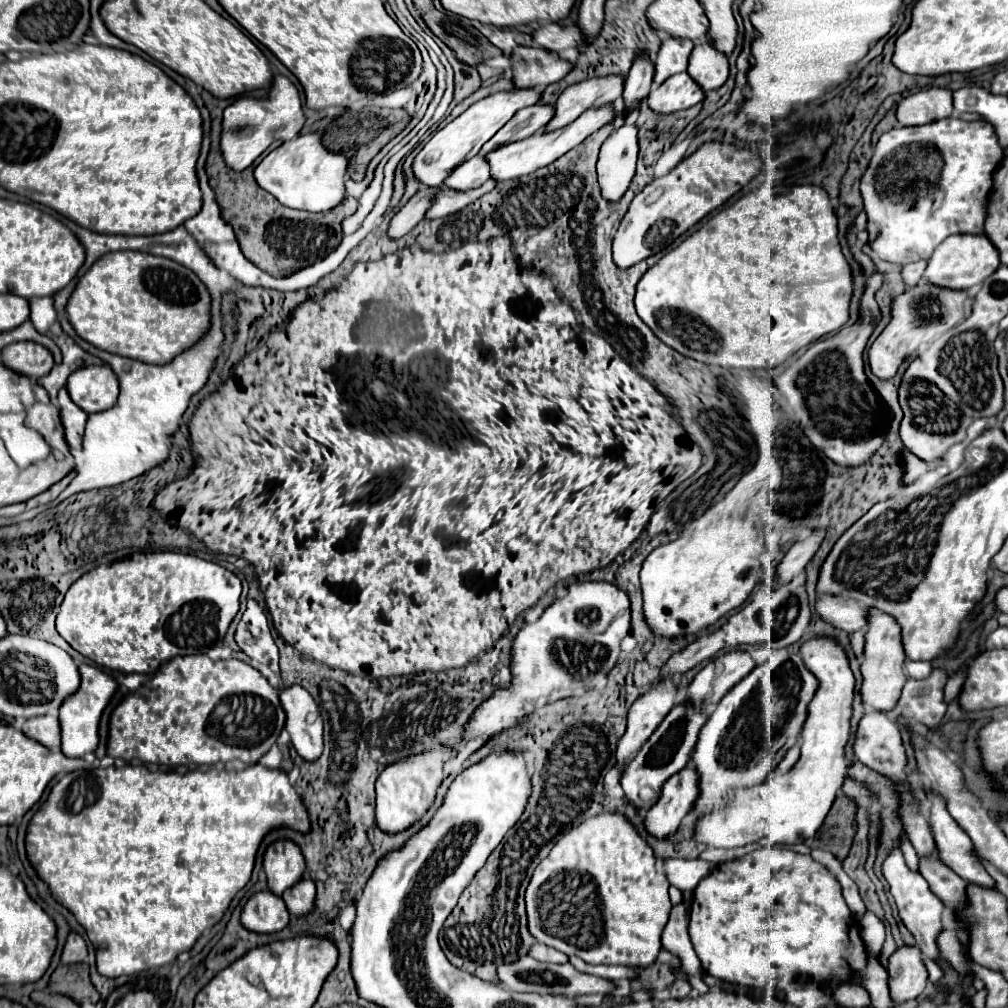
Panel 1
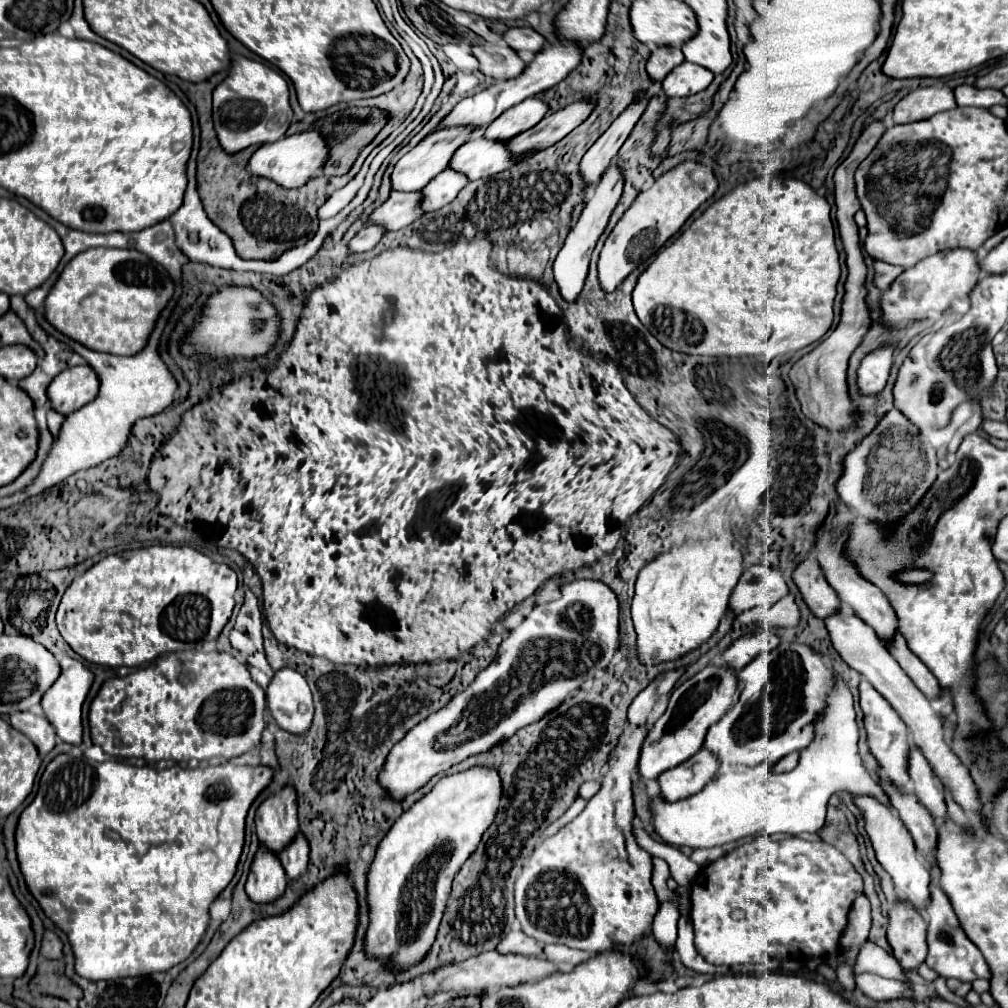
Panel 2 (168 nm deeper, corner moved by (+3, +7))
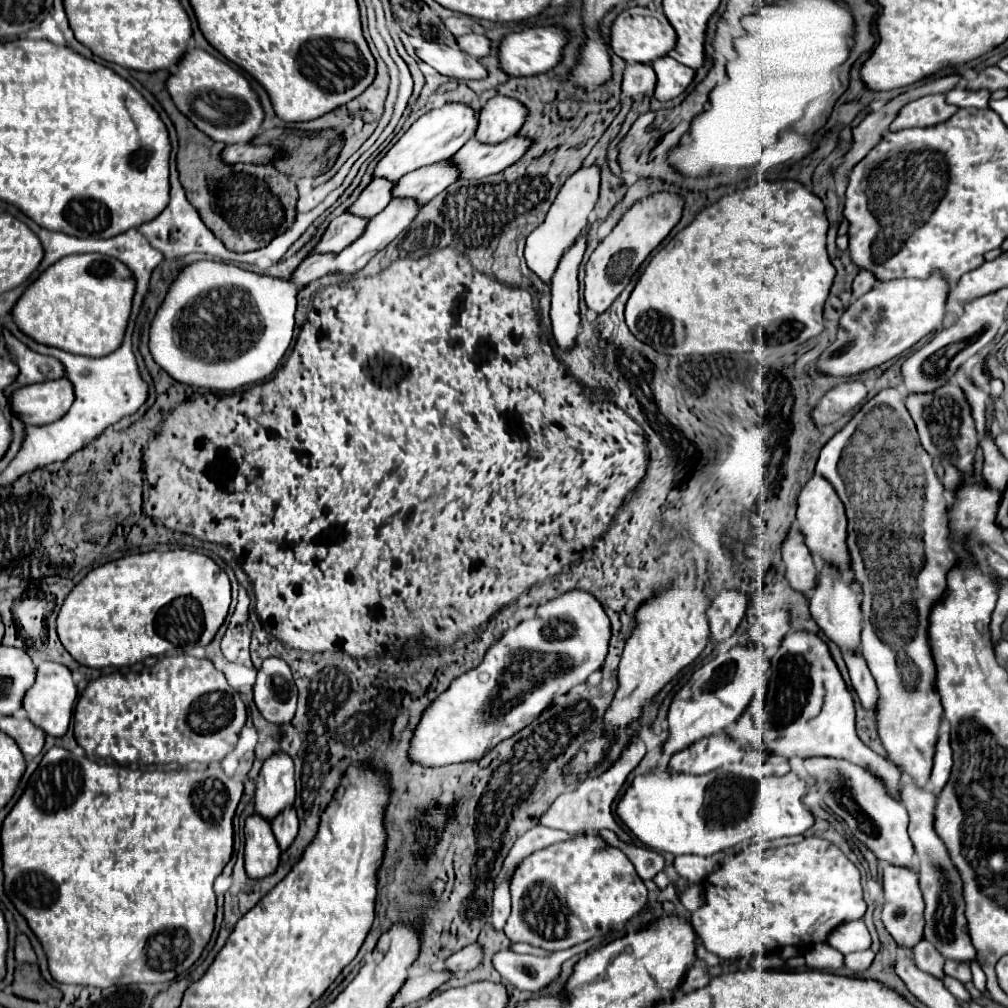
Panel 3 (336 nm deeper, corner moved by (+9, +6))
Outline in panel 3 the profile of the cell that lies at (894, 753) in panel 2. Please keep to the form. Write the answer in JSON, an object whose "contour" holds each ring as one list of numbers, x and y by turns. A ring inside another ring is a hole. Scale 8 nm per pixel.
{"contour":[[843,652,843,660,847,662,849,668,849,676,851,676,851,684,857,692,857,696,861,698,863,708,867,710,875,710,875,702,877,702,877,688,875,688,875,680,867,668,867,662,861,654,855,652]]}

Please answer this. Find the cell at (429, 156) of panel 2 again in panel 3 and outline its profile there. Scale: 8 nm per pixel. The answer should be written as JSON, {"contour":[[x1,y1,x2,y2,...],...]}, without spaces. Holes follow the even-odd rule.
{"contour":[[383,178,371,180,371,184,359,194,359,198,347,208,347,212,367,220,373,218,389,204,389,186,393,186,393,182,385,182]]}

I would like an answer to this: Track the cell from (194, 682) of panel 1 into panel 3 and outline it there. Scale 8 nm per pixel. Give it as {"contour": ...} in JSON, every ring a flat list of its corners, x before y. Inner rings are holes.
{"contour":[[171,656,171,658,159,658,153,666,145,666,141,672,113,672,107,676,99,676,97,680,93,680,91,684,87,684,87,688,81,692,79,702,75,706,75,716,73,716,75,724,75,740,77,744,85,750,85,754,91,760,97,758,113,758,117,764,169,764,169,762,177,762,181,766,187,766,191,762,199,762,199,764,211,764,211,762,221,762,225,758,225,754,229,754,237,740,239,740,239,732,245,726,247,720,247,712,245,712,245,704,241,702,239,694,227,684,225,674,219,672,211,660,203,658,193,658,193,656]]}

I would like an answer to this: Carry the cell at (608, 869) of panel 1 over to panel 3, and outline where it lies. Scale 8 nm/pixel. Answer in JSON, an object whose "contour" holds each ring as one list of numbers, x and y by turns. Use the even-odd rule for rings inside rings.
{"contour":[[589,832,569,842,559,842,525,858,511,878,511,916,503,928,511,942,527,942,549,952,565,950,627,922,647,904,647,888,629,858,609,846,601,836]]}

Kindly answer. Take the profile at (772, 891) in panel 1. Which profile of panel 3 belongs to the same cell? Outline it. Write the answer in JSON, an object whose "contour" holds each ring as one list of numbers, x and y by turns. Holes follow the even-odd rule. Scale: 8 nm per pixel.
{"contour":[[805,838,801,844,771,848,765,852,745,848,727,858,725,864,705,880,705,894,707,902,691,914,691,920,705,950,725,960,753,956,761,948,770,951,779,946,825,942,831,930,845,920,863,918,867,910,857,866,835,844,823,838]]}

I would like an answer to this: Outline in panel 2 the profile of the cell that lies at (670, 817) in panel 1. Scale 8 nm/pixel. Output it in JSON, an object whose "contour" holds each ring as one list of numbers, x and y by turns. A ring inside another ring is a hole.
{"contour":[[707,749,697,751,689,761,683,761,683,765,659,775,659,797,663,801,681,801,699,793,713,779,717,765,719,763]]}

